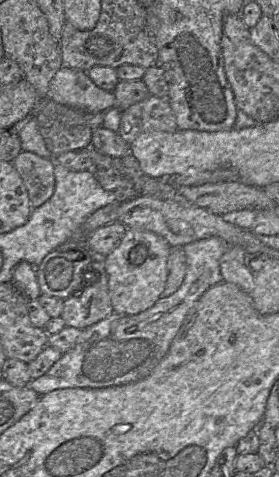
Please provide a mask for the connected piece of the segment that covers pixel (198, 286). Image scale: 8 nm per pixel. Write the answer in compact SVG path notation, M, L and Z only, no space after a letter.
M218 237L201 239L182 249L186 255L186 274L179 289L168 297L161 297L152 307L135 315L112 313L105 319L82 330L77 344L62 354L43 376L30 381L29 387L39 396L65 388L106 388L137 382L147 377L167 354L188 313L199 298L212 286L223 282L219 261L229 245Z

